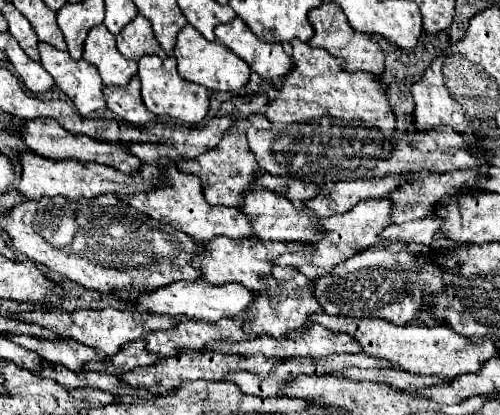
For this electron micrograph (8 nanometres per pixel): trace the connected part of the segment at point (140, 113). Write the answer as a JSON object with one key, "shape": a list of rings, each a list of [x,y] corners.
{"shape":[[[134,76],[128,86],[106,86],[104,88],[104,100],[106,106],[124,122],[134,126],[144,126],[154,118],[154,114],[144,106],[140,98],[140,80]]]}

